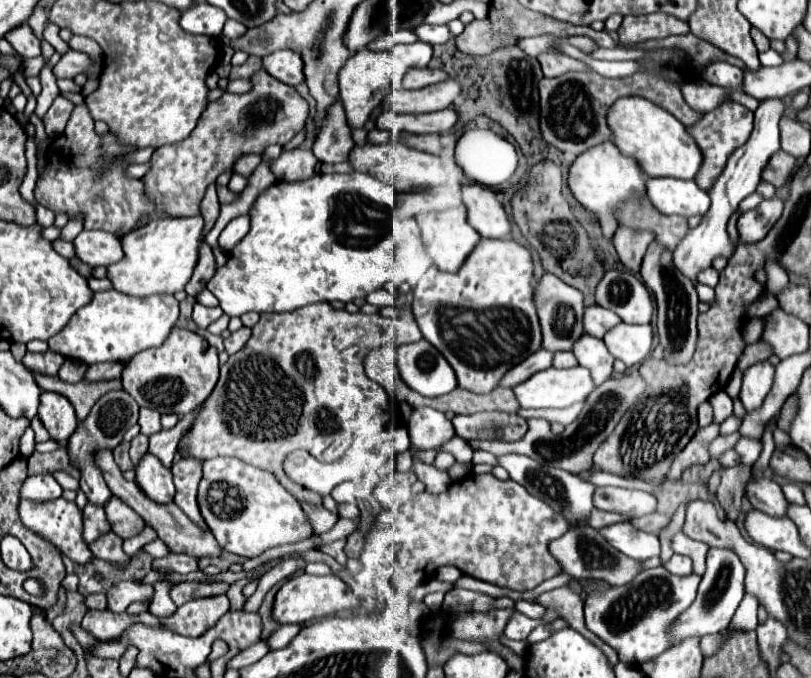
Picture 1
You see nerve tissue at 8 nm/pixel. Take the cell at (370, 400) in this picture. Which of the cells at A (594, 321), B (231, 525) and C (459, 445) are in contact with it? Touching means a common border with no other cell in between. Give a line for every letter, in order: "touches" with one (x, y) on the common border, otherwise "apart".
A: apart
B: touches (259, 468)
C: apart

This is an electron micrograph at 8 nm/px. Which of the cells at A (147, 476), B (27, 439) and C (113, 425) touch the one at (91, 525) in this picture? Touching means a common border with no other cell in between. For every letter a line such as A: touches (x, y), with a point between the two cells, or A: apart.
A: apart
B: apart
C: touches (96, 503)

